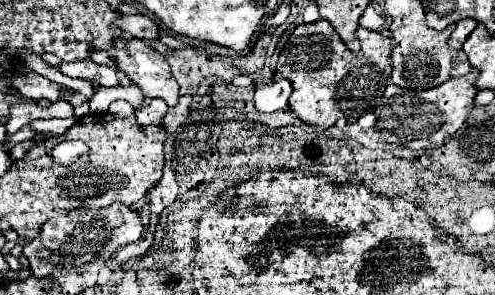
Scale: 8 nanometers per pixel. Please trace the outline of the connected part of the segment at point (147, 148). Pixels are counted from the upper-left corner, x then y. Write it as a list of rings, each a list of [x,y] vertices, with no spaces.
[[[108,112],[96,114],[102,116],[102,124],[86,124],[82,128],[70,128],[66,134],[70,138],[78,138],[84,144],[88,144],[90,148],[90,160],[92,164],[96,164],[96,172],[100,178],[104,178],[108,172],[118,174],[118,166],[122,164],[122,190],[118,190],[118,198],[110,198],[110,204],[120,202],[120,204],[134,204],[136,200],[140,200],[154,184],[158,184],[158,180],[162,178],[162,168],[164,168],[164,140],[166,140],[166,132],[162,124],[150,124],[144,130],[138,128],[136,118],[128,116],[128,118],[120,118]]]

